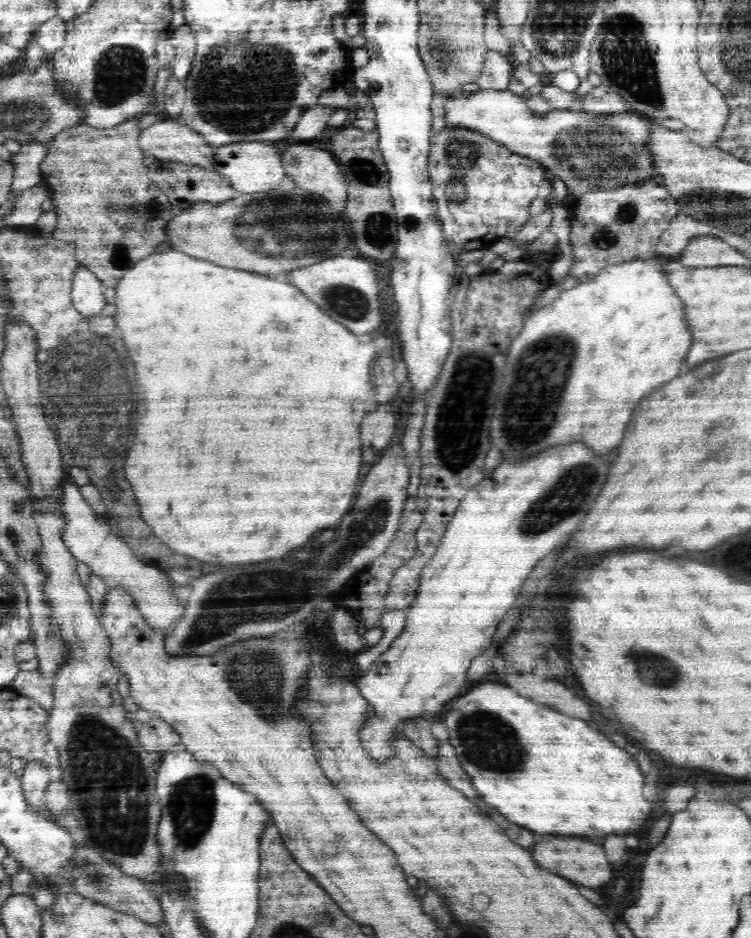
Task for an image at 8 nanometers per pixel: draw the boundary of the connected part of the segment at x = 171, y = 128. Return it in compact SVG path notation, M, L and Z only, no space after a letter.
M163 118L151 126L141 130L138 137L139 147L144 155L154 156L156 159L172 162L183 162L200 167L213 166L215 161L215 147L206 142L206 139L190 127L180 124L177 119Z

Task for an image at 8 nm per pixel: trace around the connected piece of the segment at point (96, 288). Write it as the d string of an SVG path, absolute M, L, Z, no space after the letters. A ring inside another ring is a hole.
M80 264L80 268L74 273L74 286L71 286L72 304L80 311L85 322L99 315L106 301L103 295L104 284L98 277L90 272L86 266Z

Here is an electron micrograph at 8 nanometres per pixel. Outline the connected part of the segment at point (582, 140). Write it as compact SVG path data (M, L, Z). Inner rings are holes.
M478 90L473 93L452 93L444 104L446 126L463 128L479 132L496 142L507 146L516 154L533 158L546 170L550 178L558 176L564 181L570 194L580 197L590 191L617 189L626 183L644 183L652 181L651 175L657 174L653 168L651 154L647 149L649 139L649 121L645 116L630 111L622 114L590 114L570 110L554 110L546 115L534 115L528 109L527 98L506 90Z

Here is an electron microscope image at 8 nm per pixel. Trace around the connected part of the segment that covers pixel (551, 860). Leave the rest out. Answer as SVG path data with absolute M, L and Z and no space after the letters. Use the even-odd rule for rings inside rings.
M554 838L550 842L538 842L534 846L534 860L544 866L548 872L564 876L566 880L572 880L576 884L596 888L608 882L614 874L614 868L606 862L604 850L596 846L590 840L580 840L580 838Z

